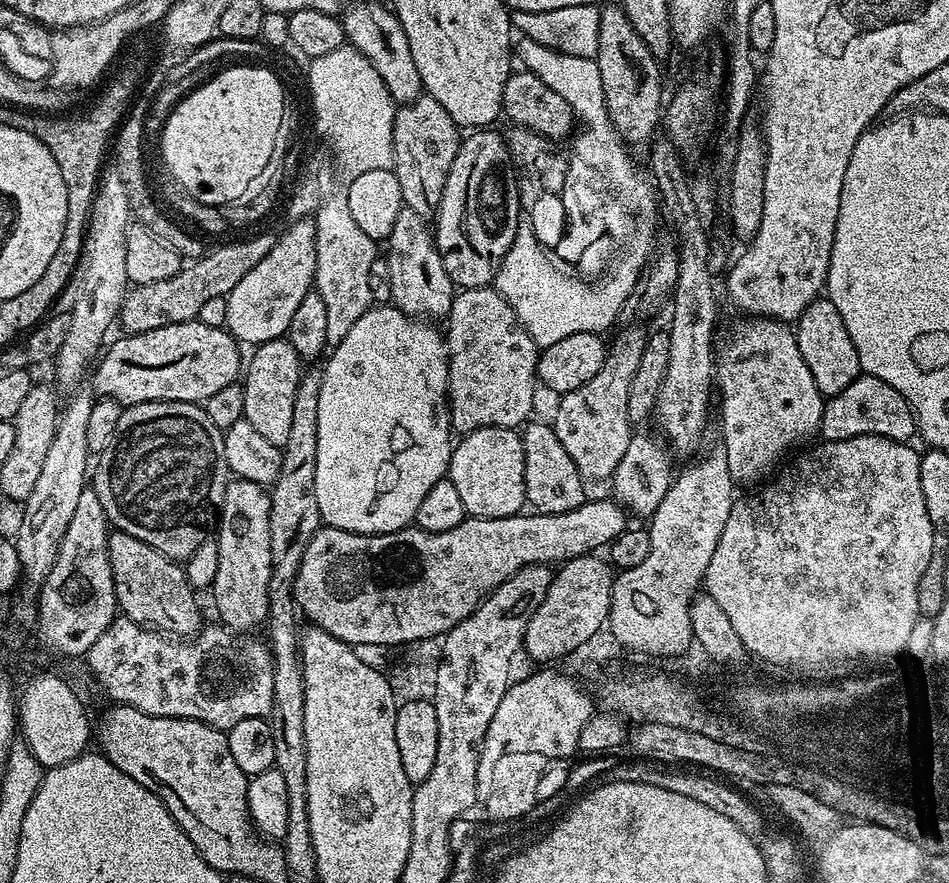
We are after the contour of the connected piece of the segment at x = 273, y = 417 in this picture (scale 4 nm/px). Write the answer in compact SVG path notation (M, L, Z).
M287 338L271 340L265 344L257 344L251 349L252 357L247 357L246 367L242 372L244 397L244 418L262 434L262 438L274 442L274 446L283 449L286 438L290 438L290 421L294 411L294 394L298 390L298 382L302 375L302 358L298 350Z

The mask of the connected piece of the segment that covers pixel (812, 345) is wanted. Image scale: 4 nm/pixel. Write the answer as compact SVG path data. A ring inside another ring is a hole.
M818 298L806 306L806 310L795 321L794 331L798 350L802 350L802 362L810 366L810 374L814 378L814 386L825 398L834 394L842 394L850 382L854 382L860 375L858 350L854 342L850 342L850 334L846 330L846 322L842 322L842 314L834 310L834 302L827 298Z

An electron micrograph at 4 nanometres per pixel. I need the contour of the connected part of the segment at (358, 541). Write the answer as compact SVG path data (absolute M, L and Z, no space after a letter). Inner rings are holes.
M588 498L582 506L562 514L517 514L506 518L468 516L458 522L454 530L445 532L427 532L409 526L381 536L363 536L357 532L324 526L314 534L310 546L306 546L306 554L302 554L302 564L298 566L292 594L296 598L297 609L303 615L305 612L315 627L353 646L405 646L419 639L442 635L458 626L458 622L465 620L493 590L506 582L506 578L518 574L518 570L531 564L559 566L565 560L607 549L612 540L618 538L618 534L622 534L630 524L625 505L616 503L615 499L607 499Z

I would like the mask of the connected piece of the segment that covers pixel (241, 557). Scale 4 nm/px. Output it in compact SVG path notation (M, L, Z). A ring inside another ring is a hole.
M239 478L229 479L226 486L226 498L222 502L218 531L214 539L218 546L218 574L214 574L214 582L210 589L212 600L216 603L216 612L220 615L219 623L232 629L237 634L248 634L265 623L268 619L268 587L272 573L270 558L270 502L271 495L265 485L255 484Z

